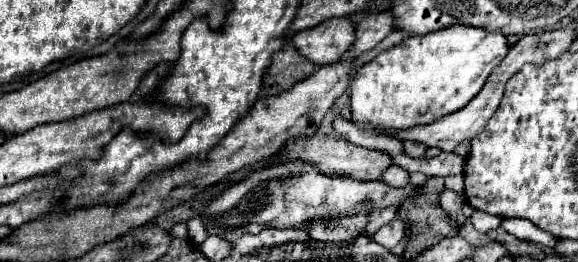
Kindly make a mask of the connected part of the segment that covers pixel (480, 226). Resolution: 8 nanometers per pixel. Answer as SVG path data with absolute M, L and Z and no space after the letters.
M474 210L474 214L470 216L470 220L472 220L472 224L474 224L474 228L478 232L490 232L490 230L498 228L500 222L502 222L502 218L492 216L492 214L486 214L482 210Z

